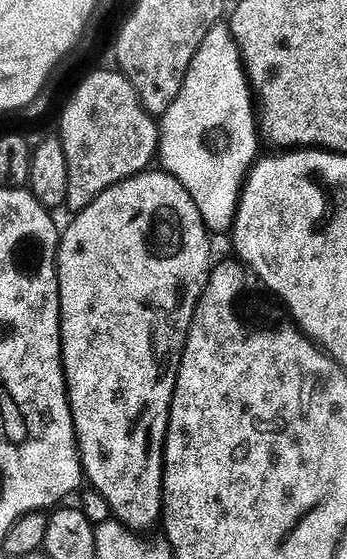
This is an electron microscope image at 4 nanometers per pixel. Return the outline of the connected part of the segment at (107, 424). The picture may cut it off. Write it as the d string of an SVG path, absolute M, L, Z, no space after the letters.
M150 170L138 176L127 178L108 188L91 206L72 217L69 229L61 232L61 248L57 252L57 273L59 274L59 294L61 295L61 357L65 367L65 385L69 387L69 405L73 415L73 425L77 431L77 447L88 469L87 476L93 479L92 487L105 496L112 515L129 529L138 534L156 526L163 516L163 489L165 487L165 436L169 433L169 411L173 405L173 395L177 389L177 375L181 369L181 359L185 353L185 343L189 328L193 325L193 315L209 281L209 274L215 267L211 233L199 214L199 206L187 194L185 187L170 172Z

